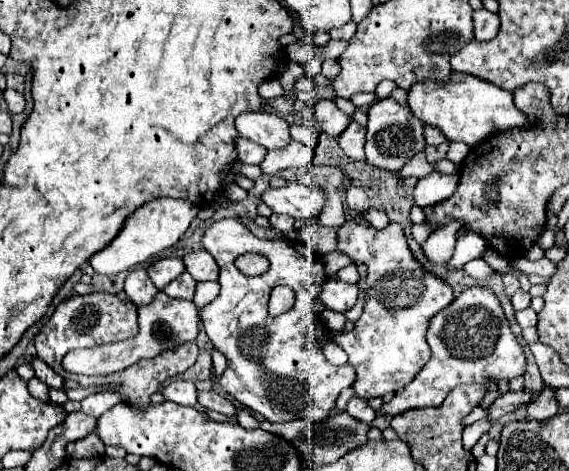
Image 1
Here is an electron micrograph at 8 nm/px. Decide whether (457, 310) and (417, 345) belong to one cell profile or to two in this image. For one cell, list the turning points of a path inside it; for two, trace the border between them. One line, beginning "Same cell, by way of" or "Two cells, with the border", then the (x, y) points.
Two cells, with the border (395, 393), (407, 386), (431, 359), (432, 350), (426, 339), (430, 321), (443, 308), (449, 306), (456, 295)

